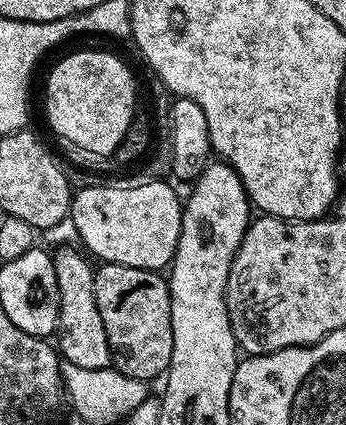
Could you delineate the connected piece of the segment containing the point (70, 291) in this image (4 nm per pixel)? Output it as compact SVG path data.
M76 245L55 248L51 256L54 261L54 277L58 277L60 312L54 335L60 338L58 354L61 360L70 365L78 365L81 369L111 367L112 350L106 337L106 325L102 325L102 313L98 313L96 308L94 267L88 264L89 256Z

